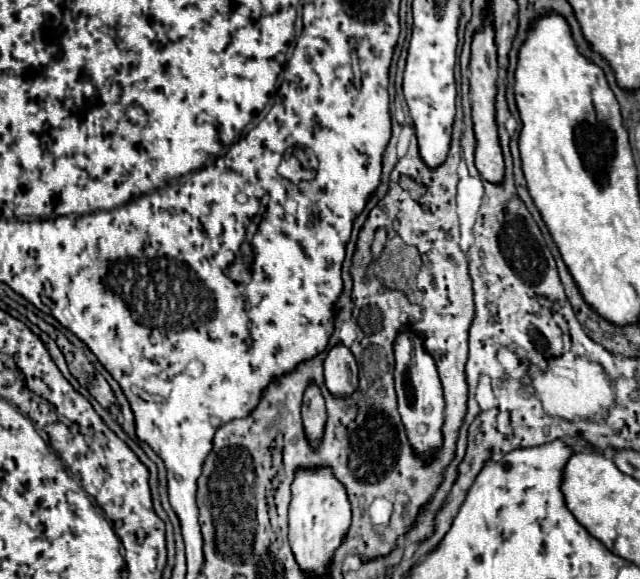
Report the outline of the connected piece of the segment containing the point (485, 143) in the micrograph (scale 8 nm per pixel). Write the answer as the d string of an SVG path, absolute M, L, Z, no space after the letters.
M485 16L485 26L475 34L471 44L471 108L473 108L473 130L475 130L475 168L479 170L481 178L491 184L501 184L505 176L503 152L499 146L497 136L497 120L495 120L495 96L497 96L497 50L495 50L495 36L493 36L491 16Z

